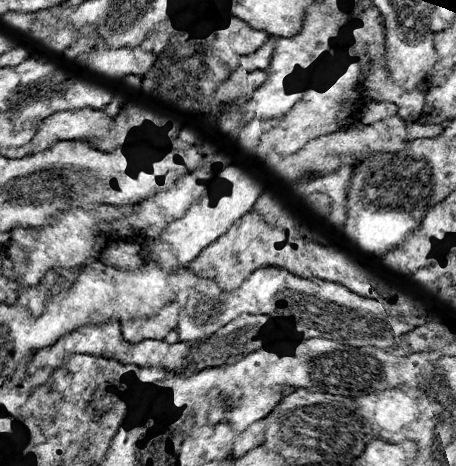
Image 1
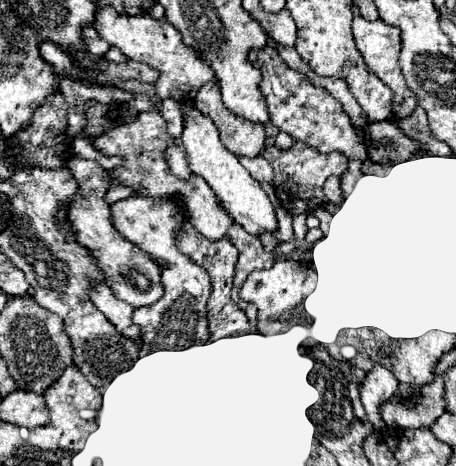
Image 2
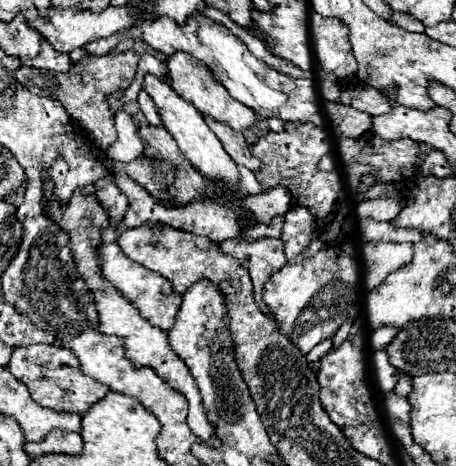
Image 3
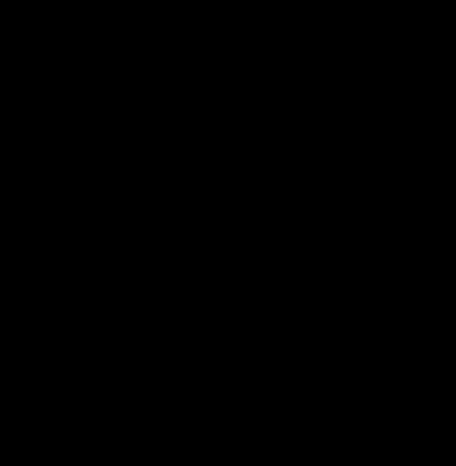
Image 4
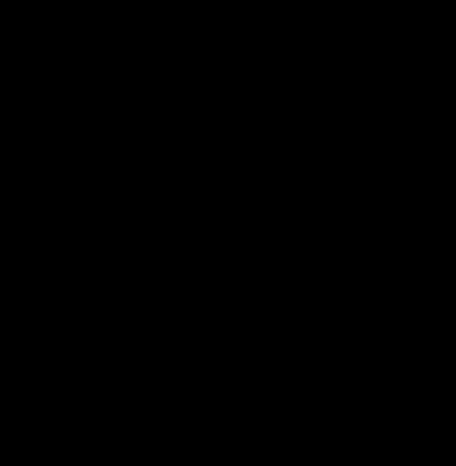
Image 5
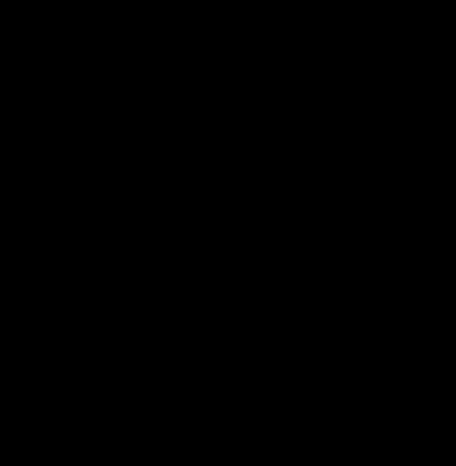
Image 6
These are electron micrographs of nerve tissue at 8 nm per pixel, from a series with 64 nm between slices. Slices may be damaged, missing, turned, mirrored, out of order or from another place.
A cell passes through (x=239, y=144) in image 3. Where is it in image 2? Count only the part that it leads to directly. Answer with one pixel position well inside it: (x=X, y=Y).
(x=259, y=170)

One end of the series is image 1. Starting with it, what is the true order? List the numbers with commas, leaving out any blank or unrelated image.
1, 2, 3

